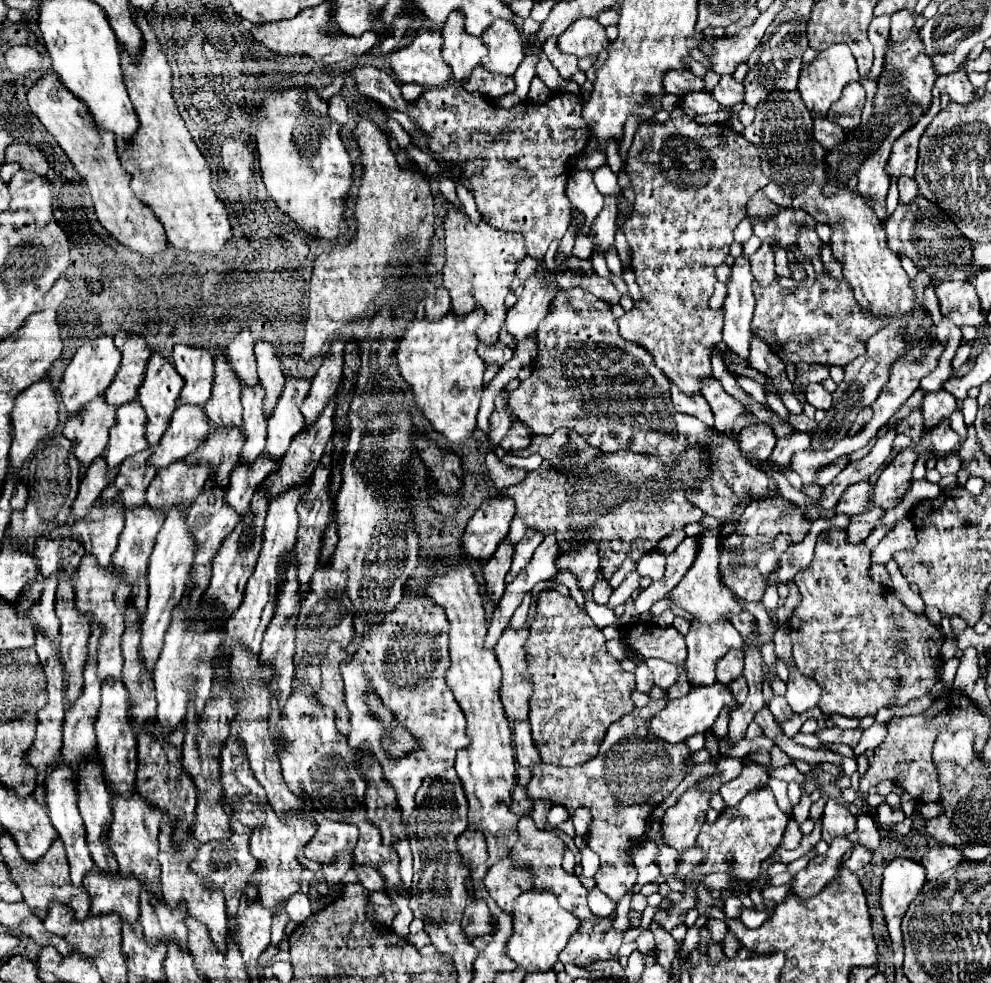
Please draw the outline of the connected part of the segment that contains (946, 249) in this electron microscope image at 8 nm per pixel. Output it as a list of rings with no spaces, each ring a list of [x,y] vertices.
[[[916,196],[912,202],[900,202],[898,208],[884,222],[888,244],[896,254],[908,256],[914,264],[920,264],[930,278],[938,280],[966,280],[966,272],[972,262],[972,242],[960,234],[956,224],[946,212],[924,196]]]

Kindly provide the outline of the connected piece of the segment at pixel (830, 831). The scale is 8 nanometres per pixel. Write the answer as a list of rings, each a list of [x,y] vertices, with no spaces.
[[[828,800],[824,808],[824,822],[822,822],[822,840],[830,844],[836,836],[848,836],[854,832],[856,816],[840,802]]]

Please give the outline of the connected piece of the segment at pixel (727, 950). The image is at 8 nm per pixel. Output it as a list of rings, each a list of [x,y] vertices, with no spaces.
[[[728,930],[726,940],[724,940],[724,954],[726,954],[728,958],[734,958],[734,956],[738,954],[738,950],[740,950],[740,942],[738,942],[738,938],[732,934],[732,930]]]

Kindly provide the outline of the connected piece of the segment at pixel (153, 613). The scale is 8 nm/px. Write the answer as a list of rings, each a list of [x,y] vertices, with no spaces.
[[[176,508],[168,512],[164,526],[158,532],[154,552],[150,556],[148,566],[148,612],[144,616],[144,622],[140,626],[142,638],[140,638],[140,660],[148,672],[154,670],[156,660],[164,646],[164,636],[172,624],[172,610],[180,604],[186,584],[188,584],[188,572],[192,568],[192,536],[188,536],[186,530],[186,518],[182,518]]]

